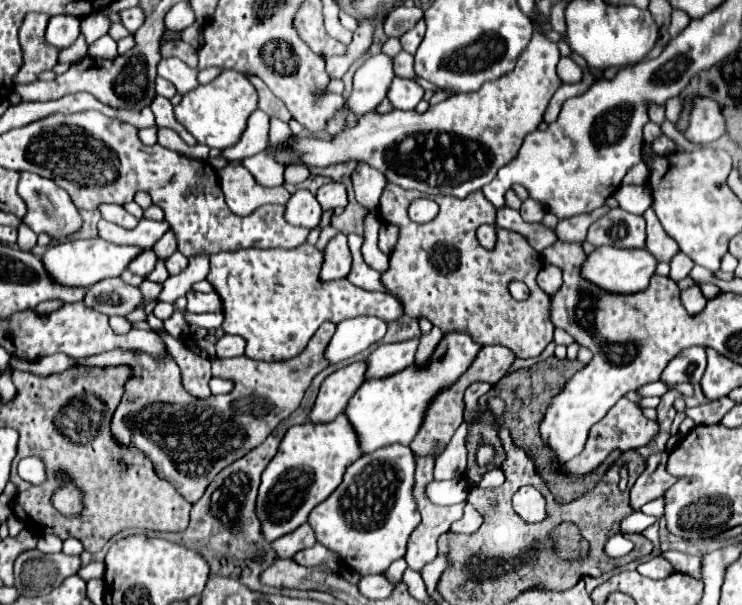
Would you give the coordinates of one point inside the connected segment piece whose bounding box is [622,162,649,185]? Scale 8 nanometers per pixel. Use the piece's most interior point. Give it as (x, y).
(639, 174)

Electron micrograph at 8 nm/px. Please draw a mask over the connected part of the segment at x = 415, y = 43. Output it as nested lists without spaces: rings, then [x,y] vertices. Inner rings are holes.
[[[420,20],[410,32],[406,32],[406,34],[400,38],[402,48],[404,48],[408,54],[416,54],[418,46],[420,46],[420,42],[422,42],[422,38],[424,38],[424,30],[426,30],[426,24],[424,24],[424,20]]]

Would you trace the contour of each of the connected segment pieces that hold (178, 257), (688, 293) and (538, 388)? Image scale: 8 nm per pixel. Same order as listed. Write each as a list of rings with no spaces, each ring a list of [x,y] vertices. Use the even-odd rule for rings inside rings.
[[[176,251],[171,257],[165,260],[165,266],[171,276],[179,274],[187,265],[188,258],[179,251]]]
[[[692,286],[688,290],[682,290],[682,304],[688,310],[688,314],[700,314],[706,302],[708,300],[704,298],[704,294],[700,292],[698,286]]]
[[[548,358],[544,362],[538,362],[536,366],[532,368],[524,368],[524,370],[516,370],[516,372],[510,372],[502,378],[504,382],[504,388],[502,388],[502,400],[504,400],[504,414],[500,418],[500,424],[506,424],[506,428],[510,430],[512,434],[512,440],[516,446],[524,448],[526,454],[534,460],[538,472],[542,474],[542,478],[548,482],[554,498],[564,504],[564,502],[572,502],[576,498],[580,498],[582,494],[590,491],[590,488],[596,484],[598,478],[602,478],[605,471],[620,457],[621,451],[613,451],[606,460],[596,468],[592,470],[588,476],[584,476],[584,480],[572,480],[572,476],[564,476],[564,472],[560,472],[560,468],[556,466],[554,462],[554,456],[552,456],[552,450],[544,444],[544,440],[540,440],[540,420],[544,420],[544,412],[548,410],[548,404],[552,402],[552,396],[556,396],[556,392],[562,392],[564,390],[564,384],[580,370],[584,368],[582,362],[578,360],[558,360],[558,358]]]

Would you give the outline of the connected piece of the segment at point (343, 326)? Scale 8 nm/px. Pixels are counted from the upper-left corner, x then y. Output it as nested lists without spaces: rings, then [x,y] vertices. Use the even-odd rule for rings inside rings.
[[[358,316],[338,324],[334,338],[326,348],[330,364],[338,364],[356,356],[372,344],[378,344],[386,334],[386,322],[376,316]]]

